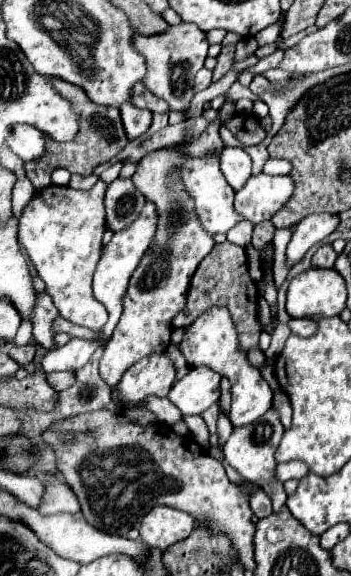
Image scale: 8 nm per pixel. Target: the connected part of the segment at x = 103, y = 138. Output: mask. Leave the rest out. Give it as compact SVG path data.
M47 78L53 88L63 94L69 102L71 102L71 108L77 112L77 116L81 118L79 120L79 132L77 136L71 140L71 142L57 142L53 138L49 138L47 134L43 136L45 138L45 154L39 158L39 160L33 160L33 162L25 162L25 170L27 170L27 178L31 180L31 184L35 186L35 190L41 190L45 186L51 184L51 172L55 168L67 168L71 174L83 174L83 176L89 176L93 174L95 166L111 160L113 156L117 156L123 146L129 142L127 134L125 134L125 128L123 128L123 122L121 122L121 114L119 114L119 108L115 106L101 106L101 104L95 104L81 86L75 86L75 84L69 84L61 78Z

